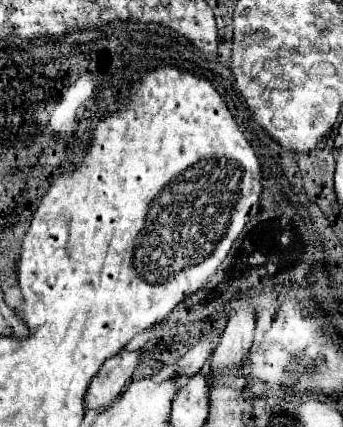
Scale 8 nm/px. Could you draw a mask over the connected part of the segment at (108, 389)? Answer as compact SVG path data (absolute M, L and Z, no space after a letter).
M141 350L119 352L113 358L109 358L87 386L85 410L99 410L109 406L119 396L125 382L131 378L139 360Z

